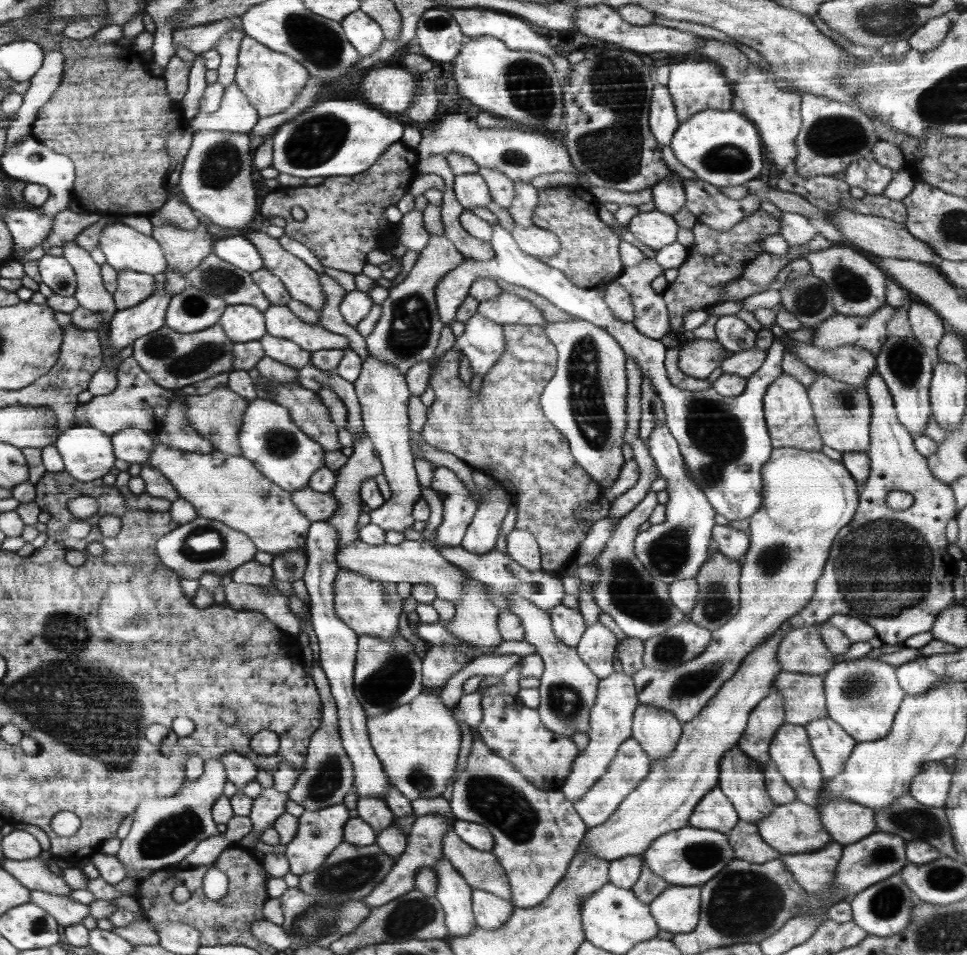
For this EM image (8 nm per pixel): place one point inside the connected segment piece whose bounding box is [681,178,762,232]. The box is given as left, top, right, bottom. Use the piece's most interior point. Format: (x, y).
(710, 206)

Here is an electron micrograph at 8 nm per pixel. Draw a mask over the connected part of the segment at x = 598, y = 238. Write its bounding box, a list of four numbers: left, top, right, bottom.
[532,185,626,288]

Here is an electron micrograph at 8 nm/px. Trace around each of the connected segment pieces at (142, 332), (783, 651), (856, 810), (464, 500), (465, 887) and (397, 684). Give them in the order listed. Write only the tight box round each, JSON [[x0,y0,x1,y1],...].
[[110,273,174,354],[777,625,836,675],[818,798,877,845],[431,467,480,546],[434,858,476,936],[353,632,423,717]]

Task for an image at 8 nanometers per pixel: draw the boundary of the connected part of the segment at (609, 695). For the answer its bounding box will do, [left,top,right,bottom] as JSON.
[561,671,638,803]

